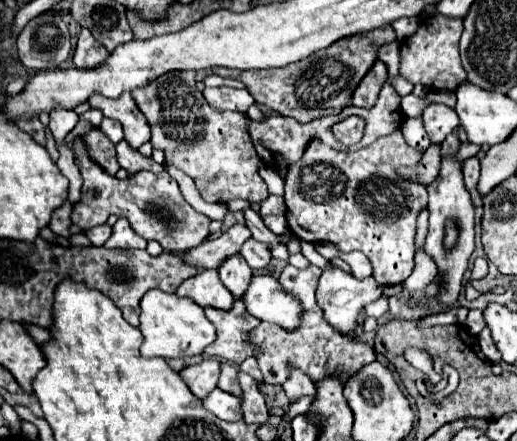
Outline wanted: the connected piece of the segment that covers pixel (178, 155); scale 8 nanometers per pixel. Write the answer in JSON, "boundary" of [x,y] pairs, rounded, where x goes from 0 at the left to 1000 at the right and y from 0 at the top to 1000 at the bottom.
{"boundary":[[[327,163],[296,181],[288,195],[257,204],[257,227],[265,231],[269,249],[280,259],[292,286],[292,327],[296,336],[311,336],[319,345],[319,367],[350,381],[366,395],[397,458],[443,458],[455,449],[474,449],[485,463],[509,458],[520,435],[501,399],[501,354],[485,327],[485,308],[478,304],[478,263],[466,254],[431,254],[424,259],[412,249],[389,209],[377,204],[377,163]]]}

